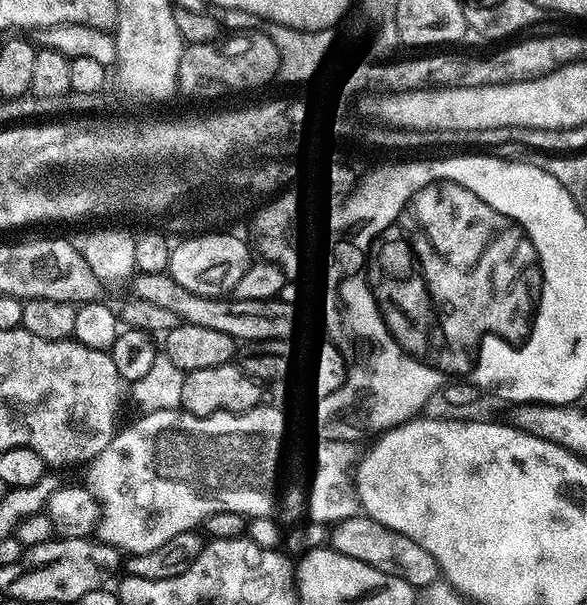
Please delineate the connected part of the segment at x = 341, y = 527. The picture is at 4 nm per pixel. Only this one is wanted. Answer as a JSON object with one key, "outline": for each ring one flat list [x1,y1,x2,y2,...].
{"outline":[[355,515,344,518,329,530,328,545,340,551,340,555,348,555,348,559,360,559,360,563,368,563,368,567,376,567,376,571,384,571,384,575,396,575,396,579,404,579,415,587,426,586,440,577,438,561,432,559,416,539,392,531,392,527,380,523,375,517]]}

